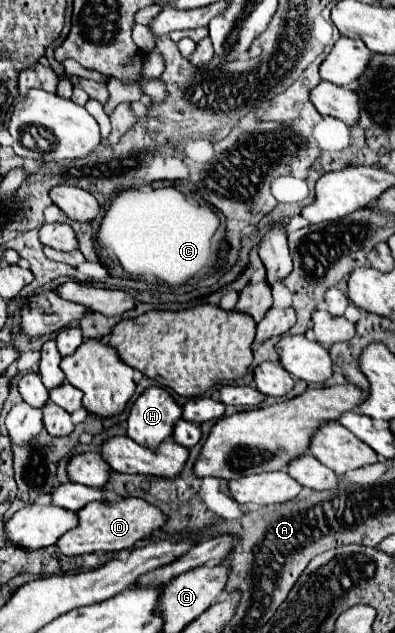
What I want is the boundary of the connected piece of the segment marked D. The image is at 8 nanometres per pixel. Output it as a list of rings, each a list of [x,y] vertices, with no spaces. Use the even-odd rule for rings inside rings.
[[[124,498],[120,502],[110,504],[90,502],[78,512],[78,520],[80,524],[74,530],[66,532],[56,544],[58,550],[66,556],[82,556],[88,552],[120,552],[122,548],[132,548],[138,540],[144,540],[166,524],[166,516],[162,516],[158,508],[146,504],[146,500],[142,498]]]

